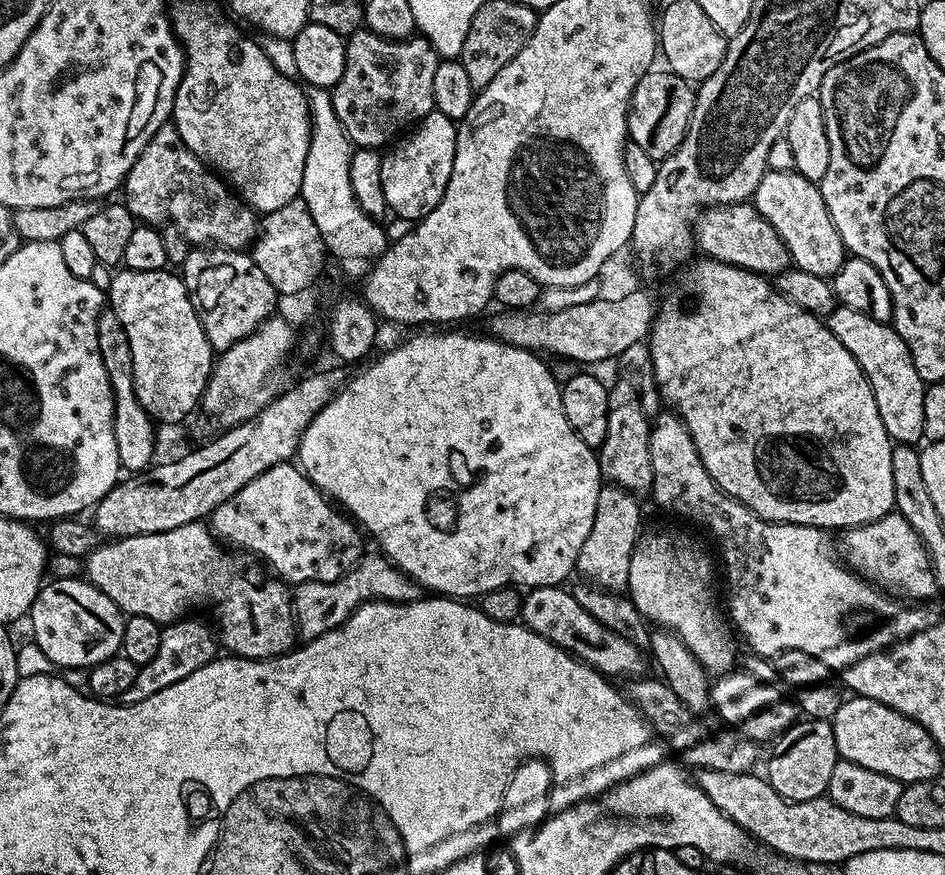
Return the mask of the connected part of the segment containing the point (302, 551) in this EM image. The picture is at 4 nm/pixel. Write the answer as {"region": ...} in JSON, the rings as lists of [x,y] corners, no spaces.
{"region":[[[292,462],[270,466],[270,470],[258,474],[254,482],[246,482],[238,494],[212,511],[210,527],[217,540],[233,549],[255,554],[265,565],[272,564],[271,571],[292,586],[311,580],[334,582],[352,571],[366,552],[361,529],[343,511],[333,507],[329,497],[314,487],[312,481]]]}

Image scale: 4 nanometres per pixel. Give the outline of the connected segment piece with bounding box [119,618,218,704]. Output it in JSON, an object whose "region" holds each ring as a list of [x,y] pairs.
{"region":[[[181,618],[172,621],[162,631],[162,642],[158,646],[158,654],[154,654],[154,662],[140,665],[138,678],[130,685],[130,690],[122,694],[119,703],[133,704],[142,702],[142,698],[150,698],[150,694],[158,694],[158,690],[166,690],[166,686],[174,686],[174,682],[182,682],[194,670],[202,670],[211,660],[217,659],[218,636],[211,627],[208,628],[200,620]]]}

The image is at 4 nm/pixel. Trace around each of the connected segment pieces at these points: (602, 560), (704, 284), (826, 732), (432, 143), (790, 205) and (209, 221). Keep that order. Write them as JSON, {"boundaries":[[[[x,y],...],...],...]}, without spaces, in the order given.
{"boundaries":[[[[601,487],[598,510],[594,510],[594,526],[590,526],[590,534],[586,534],[586,542],[582,542],[582,550],[578,550],[576,559],[576,572],[584,575],[581,577],[587,583],[605,588],[607,592],[623,593],[627,589],[630,558],[642,535],[640,504],[641,501],[624,488]]],[[[700,258],[688,272],[688,288],[696,295],[696,305],[689,312],[676,304],[668,304],[665,308],[663,305],[657,311],[652,331],[647,338],[652,355],[651,373],[656,379],[661,401],[670,406],[671,411],[686,426],[702,458],[702,466],[706,466],[710,478],[714,478],[719,488],[754,510],[754,514],[758,514],[763,520],[773,520],[779,524],[805,524],[811,528],[847,530],[874,522],[893,511],[896,503],[894,474],[890,474],[890,454],[894,442],[886,434],[886,426],[882,426],[878,402],[874,402],[874,390],[870,390],[870,382],[862,366],[858,366],[854,354],[850,354],[850,350],[846,350],[846,346],[842,346],[842,342],[838,342],[838,338],[830,334],[827,323],[777,292],[769,277],[751,272],[749,268],[723,264],[720,260]]],[[[801,719],[787,728],[771,748],[772,757],[768,760],[766,779],[770,786],[774,786],[774,790],[778,790],[778,794],[782,794],[782,798],[806,802],[810,798],[818,798],[827,793],[830,774],[836,761],[840,759],[838,746],[834,742],[834,730],[829,721]]],[[[434,110],[420,119],[419,124],[395,145],[397,148],[389,156],[387,154],[383,157],[382,190],[385,192],[387,207],[397,217],[419,222],[426,214],[430,214],[430,210],[434,210],[434,206],[438,206],[450,182],[450,170],[454,170],[456,126],[457,121],[446,118],[446,114]]],[[[794,170],[791,172],[765,172],[762,182],[758,182],[754,197],[756,211],[782,238],[786,246],[791,263],[795,267],[806,270],[806,274],[818,274],[819,276],[833,277],[845,262],[846,249],[834,222],[830,218],[830,210],[826,210],[826,202],[820,193],[820,185],[802,178]]],[[[169,122],[146,142],[142,154],[134,162],[122,185],[123,203],[128,205],[137,221],[148,226],[173,224],[192,246],[211,246],[214,248],[230,248],[244,250],[258,236],[258,216],[249,204],[245,204],[235,191],[221,177],[217,176],[208,165],[204,164],[188,149],[178,134],[176,125]]]]}

